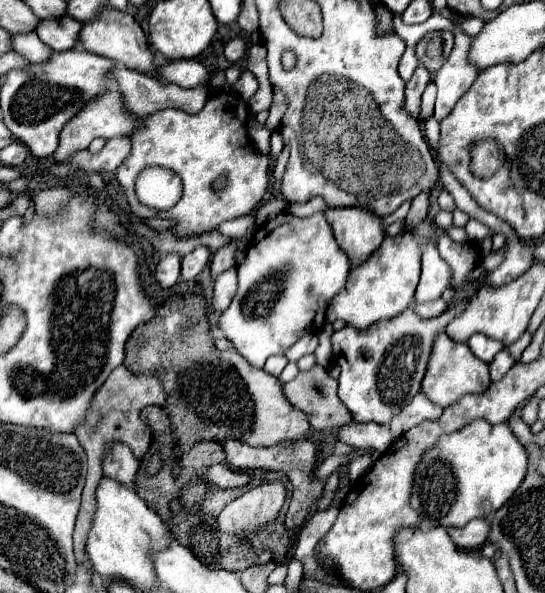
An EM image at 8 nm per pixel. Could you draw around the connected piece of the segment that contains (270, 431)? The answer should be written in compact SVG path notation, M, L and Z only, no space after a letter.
M224 350L224 352L220 352L220 358L226 360L226 362L230 362L230 364L238 370L240 378L244 380L244 384L246 384L246 388L248 388L248 394L252 396L254 408L256 408L252 432L244 434L244 436L240 438L240 442L246 442L246 444L250 444L250 446L274 446L274 444L278 444L278 442L294 442L294 440L300 440L300 438L308 432L310 424L308 424L306 414L300 412L300 410L294 410L294 408L288 404L288 400L286 400L284 394L282 394L282 384L278 382L278 378L266 374L266 372L260 370L260 368L250 366L236 350Z

